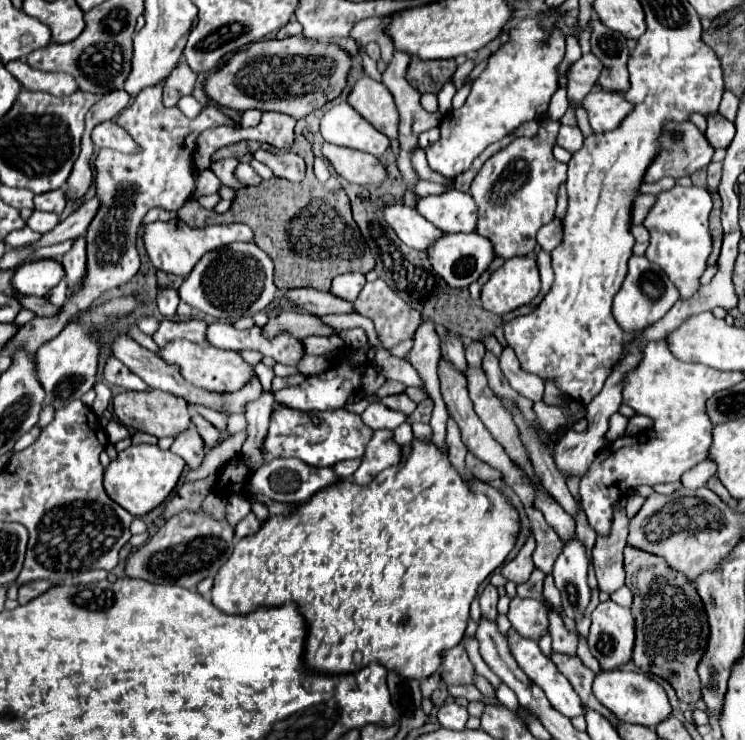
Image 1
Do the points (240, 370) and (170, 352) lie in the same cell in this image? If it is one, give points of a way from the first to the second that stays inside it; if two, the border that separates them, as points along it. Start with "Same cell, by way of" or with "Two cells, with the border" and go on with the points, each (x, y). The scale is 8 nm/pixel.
Same cell, by way of (224, 368)

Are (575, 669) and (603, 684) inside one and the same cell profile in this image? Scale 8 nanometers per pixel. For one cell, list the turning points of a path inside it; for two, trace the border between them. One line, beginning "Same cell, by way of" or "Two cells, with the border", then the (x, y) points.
Two cells, with the border (595, 674), (592, 685), (594, 697), (596, 697), (597, 702), (601, 703), (601, 706), (609, 709), (618, 721)

